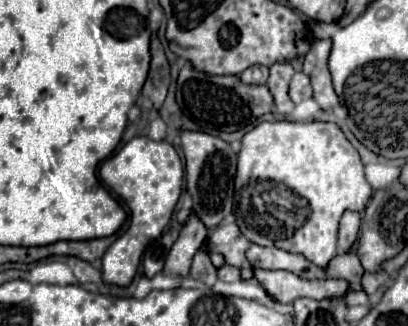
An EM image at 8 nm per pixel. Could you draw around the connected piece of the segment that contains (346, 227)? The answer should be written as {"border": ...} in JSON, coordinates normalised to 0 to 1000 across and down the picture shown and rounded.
{"border":[[[846,650],[831,687],[831,773],[855,773],[875,736],[885,693],[885,656],[880,650]]]}

